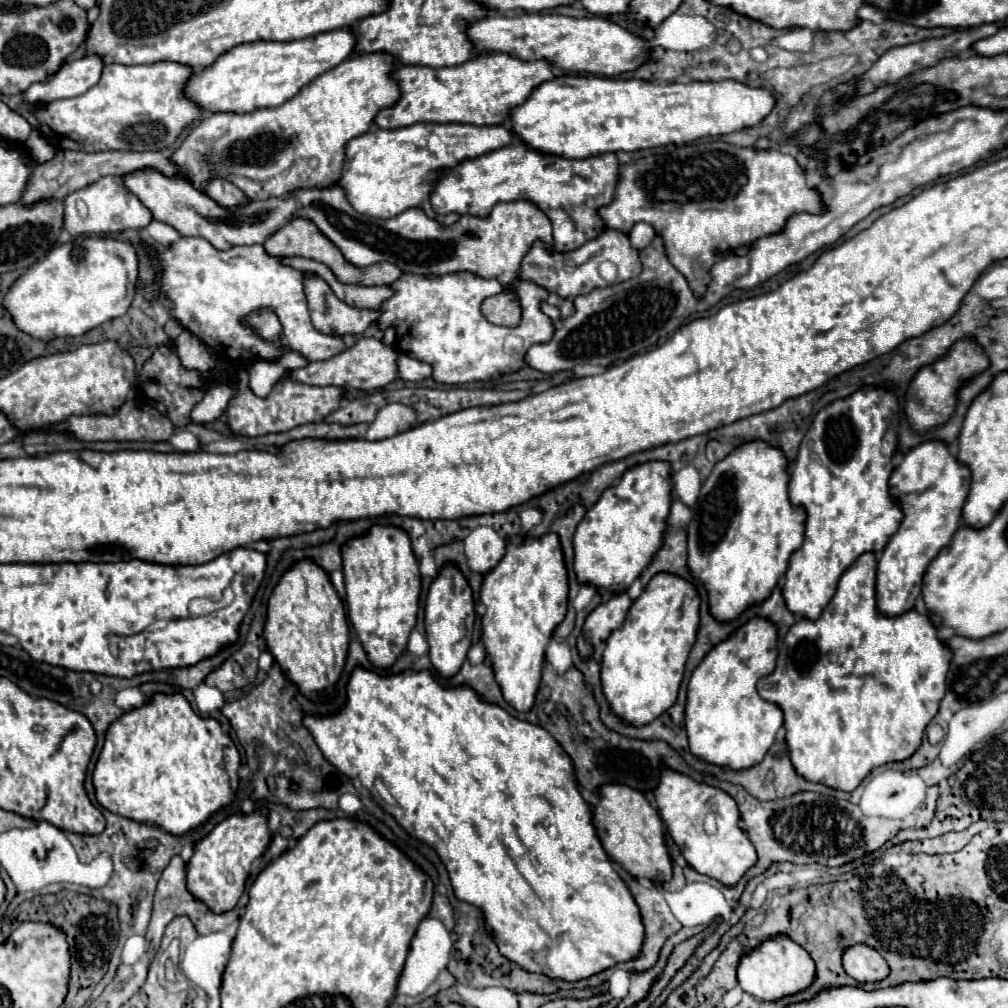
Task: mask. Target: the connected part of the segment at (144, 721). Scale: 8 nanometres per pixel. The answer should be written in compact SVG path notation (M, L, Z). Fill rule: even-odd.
M157 692L151 696L149 702L125 712L107 728L105 744L93 770L95 798L103 808L119 816L137 822L157 824L169 834L179 836L203 824L213 812L233 800L239 784L239 764L241 758L237 748L233 746L231 738L221 730L215 718L199 716L179 692Z

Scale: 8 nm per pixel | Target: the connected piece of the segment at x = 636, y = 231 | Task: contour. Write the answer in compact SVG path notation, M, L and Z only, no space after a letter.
M639 222L639 224L635 224L633 230L629 232L629 238L631 238L631 246L637 248L637 250L641 250L641 248L645 248L647 244L651 244L651 240L655 238L655 230L653 230L649 224Z

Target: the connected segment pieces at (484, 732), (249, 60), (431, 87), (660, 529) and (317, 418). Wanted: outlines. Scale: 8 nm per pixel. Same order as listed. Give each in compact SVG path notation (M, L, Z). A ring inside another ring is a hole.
M357 666L351 672L345 690L347 690L347 700L339 712L329 714L329 716L307 716L307 720L303 720L303 726L311 732L311 736L319 744L323 756L335 768L339 768L349 778L357 778L375 796L375 800L391 816L395 816L395 820L411 836L431 844L437 850L437 854L441 856L441 860L447 866L455 896L459 900L475 904L483 910L485 926L491 932L493 940L499 946L499 952L505 958L519 964L527 972L539 972L539 974L547 974L551 978L563 978L563 980L573 982L573 980L589 978L591 974L597 974L605 968L615 966L617 962L629 960L631 956L639 954L639 948L643 942L643 924L639 918L639 908L635 906L635 900L633 900L629 888L625 886L623 878L613 870L613 866L595 834L595 828L591 824L591 806L577 792L571 758L563 752L563 748L557 744L557 740L547 730L511 716L497 704L483 704L483 700L479 700L479 696L475 696L475 692L471 692L471 688L441 686L429 670L419 670L419 672L403 670L399 674L381 676L377 672ZM375 778L381 778L385 782L391 796L395 798L395 804L385 804L379 798L379 794L373 786Z
M347 30L321 32L293 42L251 42L241 44L221 58L211 68L193 76L185 86L185 96L211 112L251 112L257 108L273 108L287 102L299 88L319 78L323 72L339 66L355 52L357 36Z
M485 52L483 56L449 68L399 66L393 76L399 82L401 100L377 114L375 124L379 128L403 128L417 122L463 122L477 126L503 124L509 120L509 112L523 104L539 84L555 78L547 60L527 64L527 60L515 60L513 56L495 56L495 52Z
M651 460L645 464L631 466L609 492L613 496L601 496L595 506L579 522L573 548L575 548L575 574L583 584L597 586L599 592L621 592L631 586L631 582L649 566L655 554L661 550L667 530L667 516L671 512L671 464L663 460Z
M241 364L237 374L233 376L233 386L239 388L239 396L229 402L225 414L229 428L233 430L235 436L261 436L267 432L287 432L303 424L323 422L323 418L333 410L337 410L341 402L341 390L335 386L309 386L301 382L291 382L289 378L283 378L267 398L257 398L247 390L245 364Z

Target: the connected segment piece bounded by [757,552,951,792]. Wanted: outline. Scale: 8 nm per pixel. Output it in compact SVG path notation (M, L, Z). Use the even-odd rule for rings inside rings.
M865 552L845 570L845 574L839 580L839 586L837 586L837 592L835 592L833 600L821 612L821 616L817 620L801 618L799 622L795 622L789 628L789 632L787 632L787 636L783 640L785 648L787 648L787 660L785 660L783 672L775 672L771 676L771 680L765 678L765 680L757 682L759 696L769 700L769 702L775 702L783 710L783 714L785 714L785 728L787 728L785 742L789 746L789 756L791 756L791 762L793 762L795 770L801 776L805 776L807 780L811 780L811 782L821 782L825 786L831 786L831 788L837 788L837 790L845 790L845 792L855 790L859 786L859 782L873 768L877 768L881 764L887 764L887 762L905 760L905 758L913 756L913 752L921 746L925 726L933 720L933 716L939 710L939 702L945 696L945 690L947 690L945 676L947 676L949 662L951 662L951 648L947 648L947 644L939 640L937 628L933 626L933 622L929 620L927 614L919 614L915 608L911 608L909 612L899 614L899 616L885 616L885 614L879 612L877 600L875 600L875 578L877 578L877 558L875 558L873 552Z

